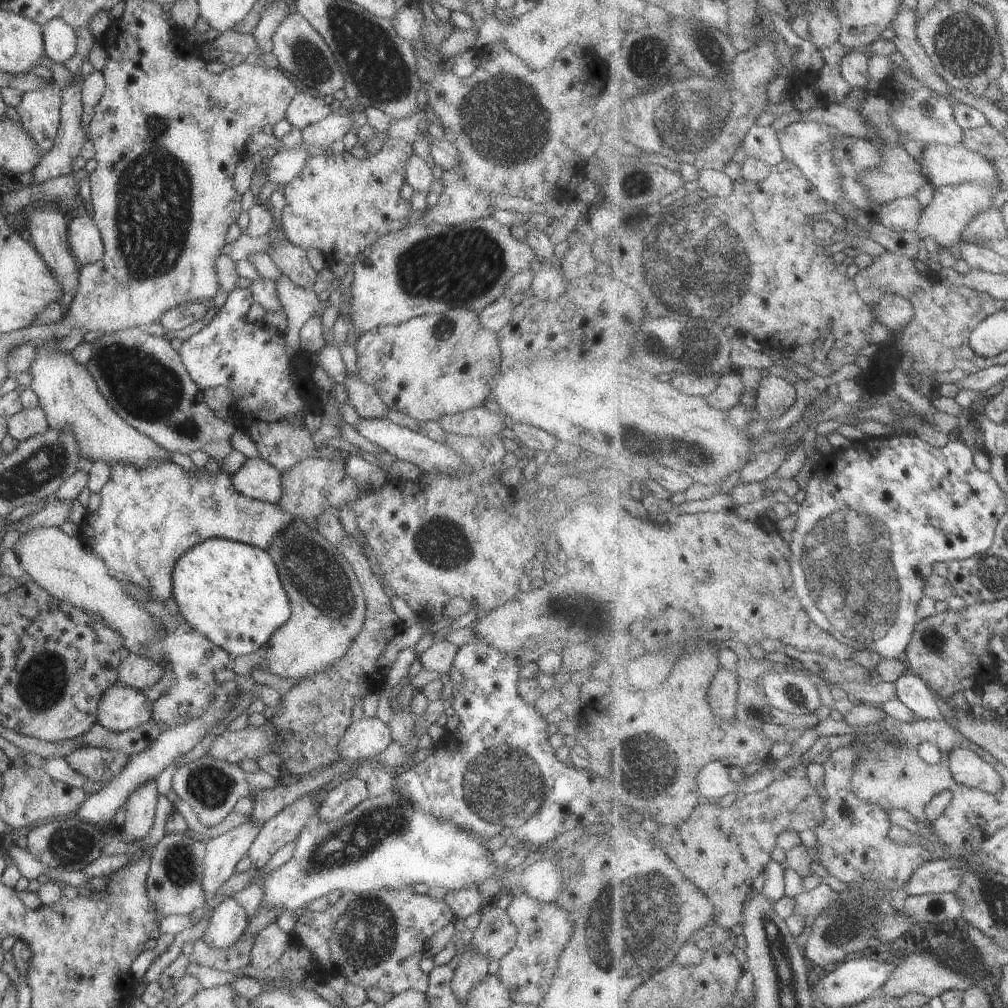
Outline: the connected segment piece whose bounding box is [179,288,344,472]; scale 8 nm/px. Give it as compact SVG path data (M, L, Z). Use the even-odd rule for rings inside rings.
M234 288L226 298L226 302L218 308L218 312L204 328L193 334L182 343L179 353L187 368L192 380L202 389L223 386L230 389L235 396L236 406L240 405L242 412L239 414L240 427L255 442L259 457L268 464L277 468L280 472L292 468L297 462L308 457L326 457L338 460L344 452L326 446L326 442L317 445L314 442L312 433L304 428L290 424L290 417L306 409L302 396L298 394L300 380L304 380L302 372L306 366L306 355L286 356L286 344L284 335L268 332L263 328L261 322L248 323L245 316L249 309L247 305L252 305L253 294L250 289Z

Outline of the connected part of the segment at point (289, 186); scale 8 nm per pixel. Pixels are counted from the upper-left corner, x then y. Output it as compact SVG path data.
M383 138L383 146L375 154L369 154L368 158L363 160L354 157L350 152L344 151L339 155L312 155L304 165L304 168L296 175L290 182L287 182L283 185L283 190L285 192L286 204L283 208L283 215L281 218L281 226L283 231L288 236L288 240L297 247L303 248L305 251L310 250L311 248L316 248L323 252L324 256L335 256L335 259L338 261L344 261L346 264L352 264L353 258L365 248L368 248L368 245L371 245L376 239L379 239L382 235L386 233L391 233L392 231L398 230L399 228L405 227L407 225L406 218L408 214L406 211L412 210L410 199L406 200L402 198L402 190L406 187L405 182L405 160L414 153L414 148L412 143L406 142L403 139L394 139L394 138Z

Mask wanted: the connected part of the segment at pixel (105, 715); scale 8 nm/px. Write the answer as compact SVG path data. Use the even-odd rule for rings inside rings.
M122 683L104 691L97 706L97 722L111 731L139 727L152 716L153 702L142 693Z

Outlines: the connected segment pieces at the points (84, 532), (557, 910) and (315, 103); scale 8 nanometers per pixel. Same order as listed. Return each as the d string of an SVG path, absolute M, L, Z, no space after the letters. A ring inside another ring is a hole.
M170 460L150 461L143 467L116 461L108 464L111 475L99 492L100 506L88 512L80 524L80 539L82 543L93 550L95 555L105 562L108 574L116 580L132 582L144 588L154 602L164 602L172 594L172 573L176 561L192 545L200 541L220 538L240 541L267 550L272 537L281 531L290 521L300 519L316 529L315 517L298 517L290 511L282 510L277 504L251 499L241 495L231 483L229 474L218 472L210 474L205 467L196 472L186 471L184 467Z
M522 893L512 899L512 902L505 911L509 914L512 924L517 928L517 941L512 947L512 950L501 958L498 977L504 986L516 995L518 1002L538 1006L539 1002L544 998L544 995L551 987L558 959L570 941L570 937L573 935L573 921L570 922L570 916L568 916L566 909L560 908L560 905L557 905L555 902L538 903L537 900Z
M306 89L297 92L286 109L287 119L294 129L306 128L331 112L323 97Z

